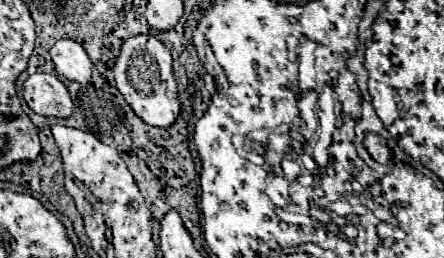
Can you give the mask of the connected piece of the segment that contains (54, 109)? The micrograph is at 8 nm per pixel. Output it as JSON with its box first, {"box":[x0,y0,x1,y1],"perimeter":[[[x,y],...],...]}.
{"box":[22,73,74,117],"perimeter":[[[34,73],[24,81],[22,97],[28,107],[38,115],[68,117],[74,111],[74,103],[66,85],[56,73]]]}

